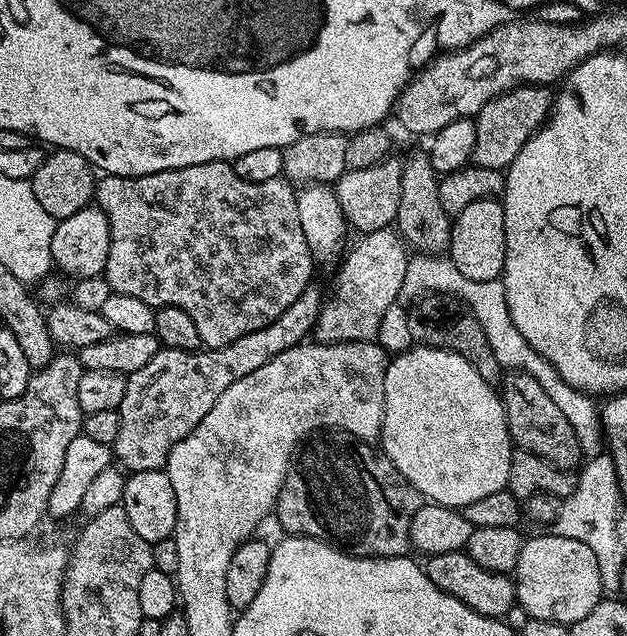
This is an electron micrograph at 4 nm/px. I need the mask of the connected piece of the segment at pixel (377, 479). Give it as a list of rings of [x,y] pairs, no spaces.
[[[319,431],[295,446],[273,513],[279,516],[284,534],[326,541],[352,557],[406,557],[412,552],[409,523],[424,504],[423,494],[403,478],[378,448],[357,441],[348,433]]]

